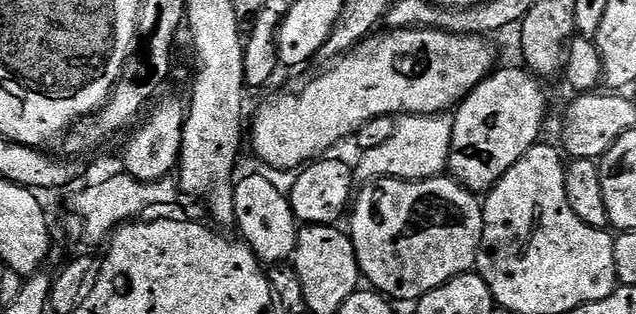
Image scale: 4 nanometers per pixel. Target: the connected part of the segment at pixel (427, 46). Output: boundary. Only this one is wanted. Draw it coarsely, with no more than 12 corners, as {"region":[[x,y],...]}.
{"region":[[375,32],[302,94],[254,150],[297,171],[376,116],[441,114],[495,69],[481,34]]}

